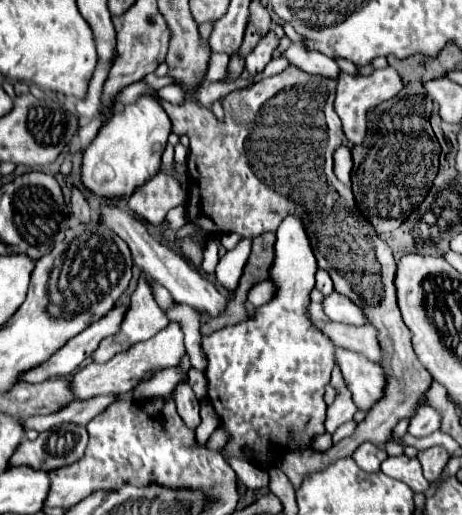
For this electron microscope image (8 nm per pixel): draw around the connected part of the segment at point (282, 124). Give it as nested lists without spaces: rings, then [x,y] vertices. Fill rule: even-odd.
[[[290,65],[288,69],[284,69],[282,73],[276,73],[276,75],[270,75],[270,77],[264,77],[264,79],[256,79],[252,85],[248,85],[246,89],[238,89],[238,91],[232,91],[230,95],[224,97],[222,101],[222,107],[224,107],[224,119],[216,119],[216,115],[212,113],[212,109],[200,105],[192,95],[186,97],[186,101],[182,105],[172,105],[172,103],[166,103],[160,99],[162,107],[166,109],[166,113],[172,117],[172,131],[176,135],[188,135],[190,137],[190,153],[188,153],[188,159],[186,159],[186,173],[188,173],[188,203],[186,203],[186,209],[190,211],[190,221],[194,225],[198,225],[200,229],[204,229],[206,233],[210,235],[224,235],[224,233],[230,233],[230,231],[236,231],[238,235],[242,237],[256,237],[256,235],[262,235],[266,231],[276,231],[278,225],[282,223],[282,217],[286,217],[286,213],[294,213],[294,215],[300,215],[304,219],[304,225],[306,225],[306,231],[310,233],[310,243],[312,243],[312,249],[314,249],[314,255],[318,259],[318,267],[320,269],[326,269],[330,273],[330,279],[334,281],[334,289],[346,297],[350,297],[358,307],[360,311],[364,313],[366,321],[378,331],[378,341],[380,341],[380,347],[382,347],[382,371],[384,371],[384,379],[386,379],[386,385],[384,385],[384,395],[382,399],[370,409],[370,413],[366,415],[366,419],[362,423],[358,423],[354,435],[342,439],[340,443],[332,445],[332,449],[328,449],[326,453],[320,453],[320,451],[312,451],[312,449],[294,449],[294,451],[286,451],[282,453],[278,459],[276,459],[276,465],[288,475],[288,479],[292,479],[294,487],[298,489],[298,485],[302,483],[302,477],[306,477],[306,473],[314,473],[314,469],[322,469],[322,465],[326,465],[326,461],[336,461],[338,457],[350,457],[354,453],[354,449],[364,443],[364,441],[370,441],[370,443],[376,443],[376,445],[382,445],[386,443],[390,437],[392,437],[392,429],[396,427],[396,423],[404,417],[412,417],[414,415],[414,407],[418,403],[418,399],[428,391],[430,383],[432,383],[432,375],[420,365],[414,349],[412,349],[412,335],[408,331],[408,327],[404,325],[402,317],[400,317],[400,309],[398,309],[398,301],[396,301],[396,285],[394,285],[394,277],[396,277],[396,261],[392,257],[392,249],[378,237],[378,233],[374,233],[374,227],[358,213],[356,205],[354,205],[354,195],[350,191],[348,185],[342,185],[336,175],[334,175],[334,163],[332,163],[332,153],[334,149],[338,149],[344,141],[344,133],[342,133],[342,123],[338,121],[338,115],[334,113],[334,89],[336,89],[336,81],[326,81],[326,77],[310,77],[308,73],[300,73],[300,69],[296,69],[294,65]]]

